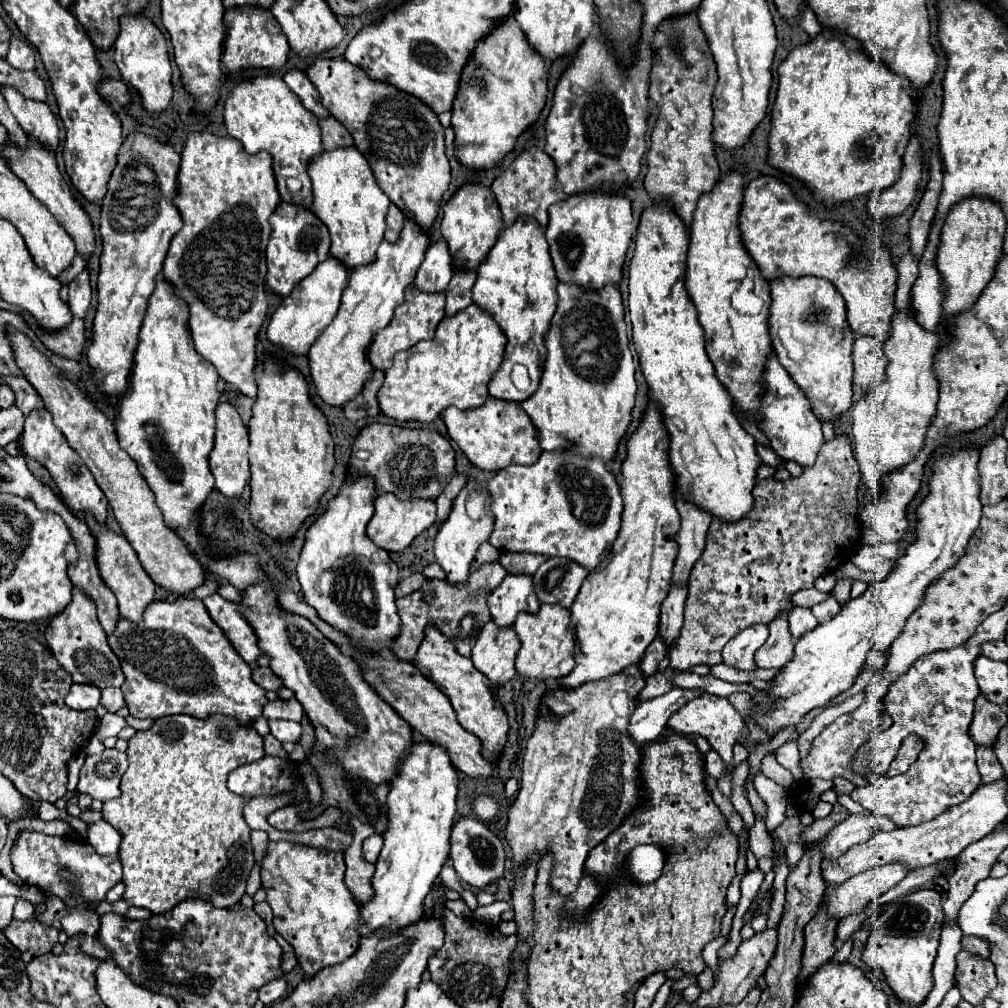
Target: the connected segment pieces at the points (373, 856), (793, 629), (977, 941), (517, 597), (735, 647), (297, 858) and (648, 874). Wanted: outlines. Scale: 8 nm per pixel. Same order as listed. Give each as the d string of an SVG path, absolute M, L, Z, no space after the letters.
M372 835L366 839L364 843L364 857L366 861L376 861L378 859L378 853L380 853L383 846L383 836L382 835Z
M794 607L794 611L790 613L790 633L796 639L800 639L804 633L812 631L818 623L816 623L816 617L810 613L810 609L806 607Z
M964 935L962 937L962 951L974 953L974 955L978 955L982 959L988 959L990 949L992 949L992 945L986 939L980 939L980 937L974 937L974 935Z
M506 575L504 581L488 597L490 615L500 627L514 625L520 611L536 613L540 601L532 589L532 575Z
M758 623L756 627L748 627L748 631L740 631L736 639L732 637L730 643L726 643L722 657L724 665L740 669L740 671L756 671L754 653L764 645L764 639L768 639L768 625Z
M270 841L268 853L262 863L262 885L266 889L266 901L274 911L276 931L294 947L298 967L306 977L314 977L320 969L334 965L334 957L350 957L358 949L360 941L360 903L352 899L344 883L344 855L326 849L304 847L286 841Z
M640 845L630 851L624 867L638 883L652 883L662 873L662 865L664 851L658 845Z

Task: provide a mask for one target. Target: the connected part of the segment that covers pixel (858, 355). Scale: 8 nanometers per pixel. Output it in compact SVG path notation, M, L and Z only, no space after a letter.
M858 335L854 341L854 383L872 389L886 378L888 359L883 351L883 343L870 335Z

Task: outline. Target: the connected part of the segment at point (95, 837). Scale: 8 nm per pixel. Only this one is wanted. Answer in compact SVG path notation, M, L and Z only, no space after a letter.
M98 821L98 823L92 823L88 829L88 843L100 855L118 855L120 835L106 821Z

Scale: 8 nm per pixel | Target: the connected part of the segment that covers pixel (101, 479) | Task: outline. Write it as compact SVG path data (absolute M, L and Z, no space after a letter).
M8 331L12 347L16 349L16 363L24 371L24 377L32 383L32 387L44 399L46 409L54 417L54 425L64 433L70 447L82 457L86 467L92 471L96 483L104 491L110 507L114 509L114 517L120 523L124 537L130 541L144 571L152 577L156 585L166 589L168 593L180 597L188 595L200 585L204 585L204 567L198 563L196 555L188 551L186 543L178 537L174 529L164 523L162 511L156 507L152 489L148 487L146 479L140 475L134 459L126 455L126 451L118 445L116 431L112 421L86 397L82 395L72 383L68 383L58 369L32 347L30 339L24 333Z

